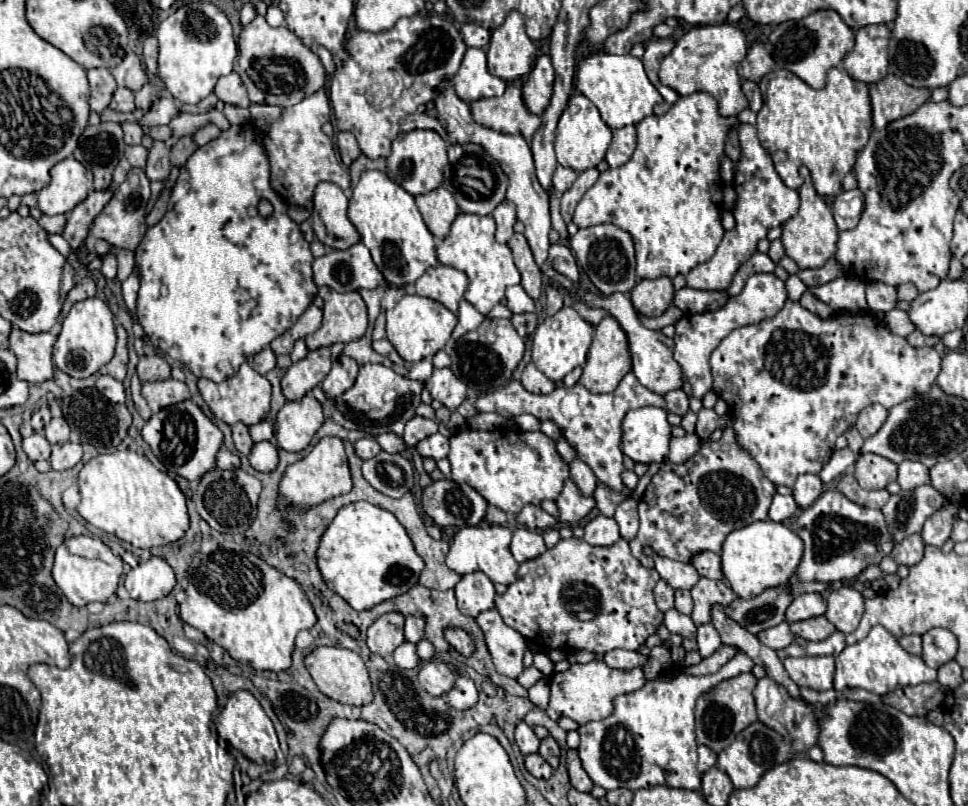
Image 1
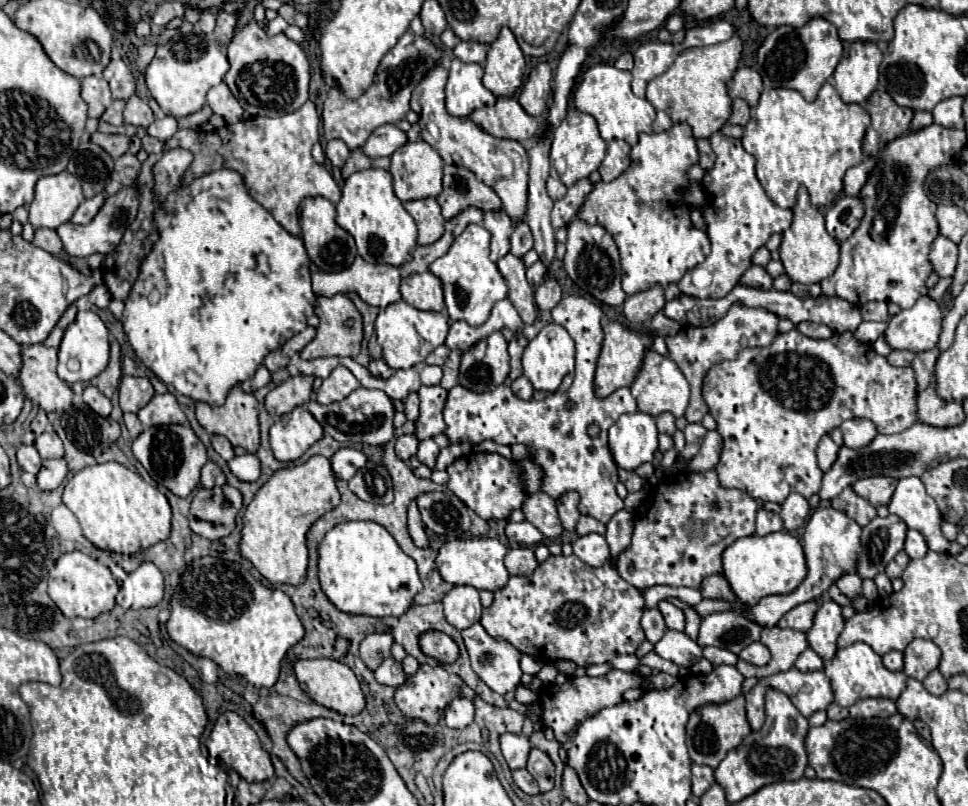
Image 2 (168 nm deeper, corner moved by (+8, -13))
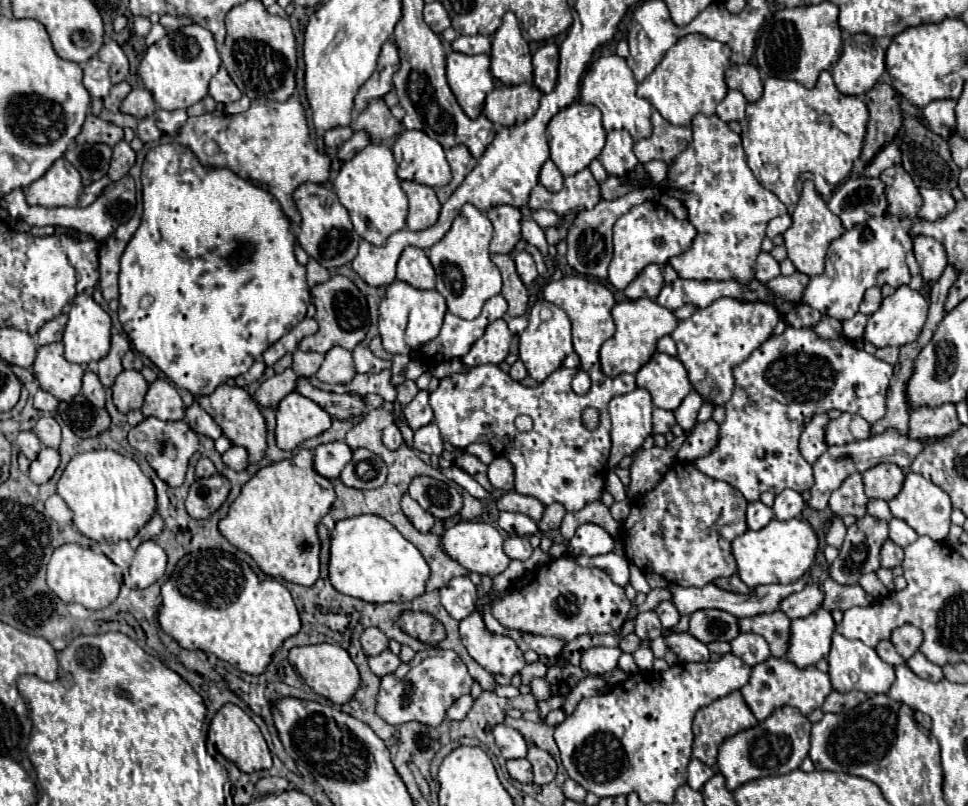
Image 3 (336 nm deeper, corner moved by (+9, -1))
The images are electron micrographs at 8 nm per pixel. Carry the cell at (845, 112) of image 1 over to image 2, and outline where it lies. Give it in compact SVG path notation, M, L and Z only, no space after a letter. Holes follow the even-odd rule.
M828 82L820 88L818 98L814 102L806 102L796 90L772 88L772 90L764 90L760 102L752 106L752 118L746 124L742 146L748 154L756 158L756 176L772 202L776 202L782 208L792 208L796 202L798 186L804 184L808 188L812 204L826 208L840 194L842 178L846 170L858 166L864 160L862 138L868 126L870 126L868 112L860 104L842 102L836 88Z

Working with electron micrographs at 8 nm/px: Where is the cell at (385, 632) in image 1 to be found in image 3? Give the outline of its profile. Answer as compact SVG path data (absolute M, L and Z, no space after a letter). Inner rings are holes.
M367 628L361 634L361 646L363 646L363 654L365 656L377 656L383 650L387 650L387 636L379 630L379 628Z

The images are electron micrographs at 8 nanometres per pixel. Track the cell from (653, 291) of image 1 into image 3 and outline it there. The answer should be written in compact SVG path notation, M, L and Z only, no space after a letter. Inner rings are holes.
M649 264L643 268L643 272L625 288L625 296L629 300L639 300L639 298L657 298L659 290L663 288L663 274L657 264Z

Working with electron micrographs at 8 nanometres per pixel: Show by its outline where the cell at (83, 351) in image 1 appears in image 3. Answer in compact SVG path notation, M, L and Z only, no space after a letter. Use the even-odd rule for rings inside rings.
M77 294L71 310L69 322L63 332L63 346L65 346L65 360L75 364L89 364L91 360L101 360L109 352L111 344L111 318L109 314L93 300L89 294Z

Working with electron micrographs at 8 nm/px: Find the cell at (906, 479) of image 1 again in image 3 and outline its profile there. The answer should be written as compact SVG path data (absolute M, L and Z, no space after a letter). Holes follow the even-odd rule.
M907 474L905 476L905 482L903 482L903 488L901 492L889 502L889 508L891 508L891 514L895 518L901 518L905 520L919 536L929 536L937 542L945 540L945 536L949 534L949 526L951 526L951 500L949 500L949 494L935 486L931 480L925 480L921 474Z

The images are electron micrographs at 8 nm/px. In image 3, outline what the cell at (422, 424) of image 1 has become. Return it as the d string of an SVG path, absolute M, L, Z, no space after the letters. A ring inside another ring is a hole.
M391 424L391 426L387 426L383 430L383 444L385 444L385 448L397 450L401 446L401 442L403 442L403 436L401 436L401 432L399 432L399 428L395 424Z

